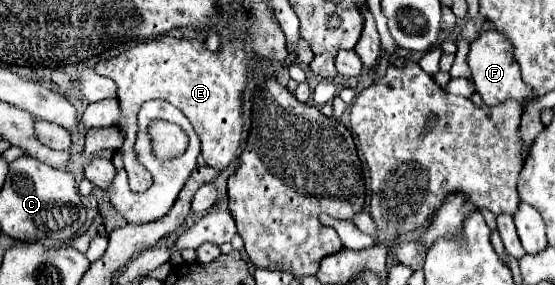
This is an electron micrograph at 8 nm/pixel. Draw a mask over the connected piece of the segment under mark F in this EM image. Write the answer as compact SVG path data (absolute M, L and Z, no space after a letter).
M488 30L488 32L480 34L470 44L468 66L472 70L472 80L474 80L476 92L482 96L484 104L496 106L496 104L500 104L506 98L514 98L522 106L526 106L526 102L532 100L532 90L522 82L522 78L520 78L520 66L514 62L512 44L498 30Z

